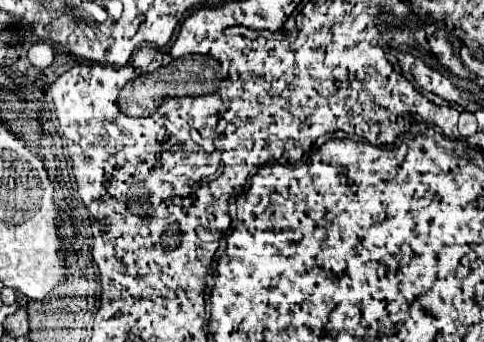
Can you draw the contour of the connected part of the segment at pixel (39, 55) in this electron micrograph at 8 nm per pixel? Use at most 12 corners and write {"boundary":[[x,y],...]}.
{"boundary":[[37,43],[29,49],[29,61],[37,69],[55,59],[53,47]]}

